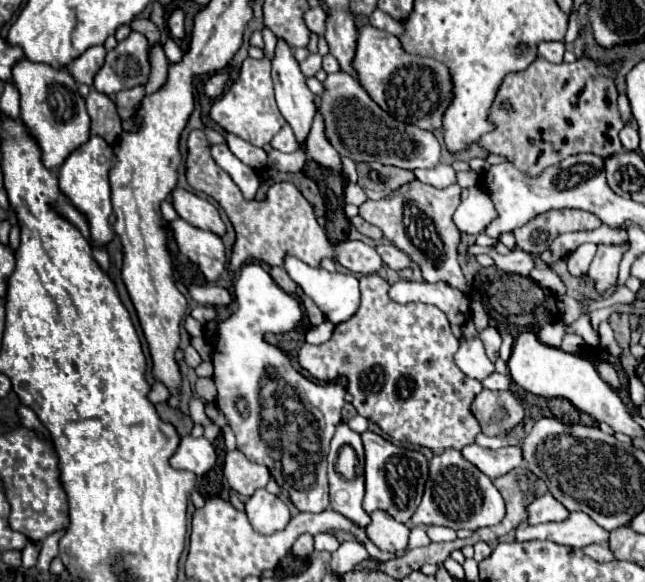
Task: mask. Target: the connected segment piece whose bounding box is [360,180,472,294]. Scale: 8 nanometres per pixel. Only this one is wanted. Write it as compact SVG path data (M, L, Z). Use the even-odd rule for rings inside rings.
M412 180L412 184L406 184L404 188L398 188L392 196L382 200L366 200L360 206L360 216L378 226L384 232L384 238L388 238L394 246L398 246L402 252L406 252L420 268L426 282L448 282L450 286L462 290L464 294L470 292L470 284L462 276L460 264L458 264L458 244L460 244L460 232L452 222L452 214L460 204L460 186L452 184L448 188L434 188L430 184L422 184L418 180ZM410 204L410 216L404 216L404 206Z

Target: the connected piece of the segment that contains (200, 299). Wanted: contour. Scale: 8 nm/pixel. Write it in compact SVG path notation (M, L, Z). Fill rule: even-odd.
M204 284L204 286L190 286L190 296L198 304L206 306L228 306L232 304L232 294L218 284Z

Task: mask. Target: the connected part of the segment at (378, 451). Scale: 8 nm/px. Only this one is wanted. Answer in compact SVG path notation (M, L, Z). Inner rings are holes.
M364 432L362 442L365 450L364 510L368 514L374 510L384 510L398 522L406 524L420 504L424 484L428 480L428 458L420 450L396 446L374 432Z

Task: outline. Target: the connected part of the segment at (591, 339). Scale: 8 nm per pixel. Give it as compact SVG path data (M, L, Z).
M584 314L582 318L578 318L572 326L566 326L566 330L568 332L576 332L578 336L582 336L584 340L586 340L586 344L590 344L590 346L598 346L598 334L592 330L592 326L590 326L590 320L588 320L588 314Z

